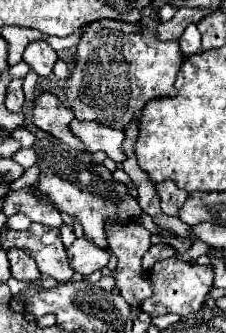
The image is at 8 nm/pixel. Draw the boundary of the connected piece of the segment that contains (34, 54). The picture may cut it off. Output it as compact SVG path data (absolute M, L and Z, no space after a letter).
M34 41L24 51L24 61L42 77L48 77L52 73L52 67L56 63L58 55L46 41Z

